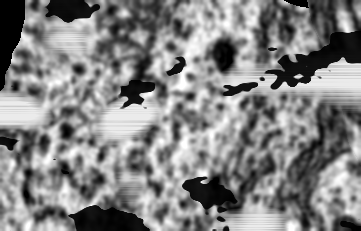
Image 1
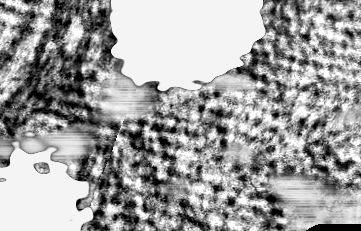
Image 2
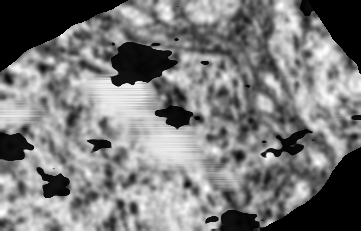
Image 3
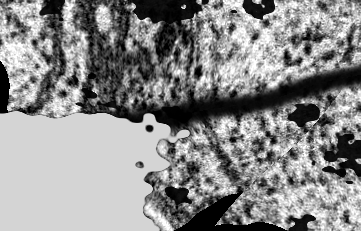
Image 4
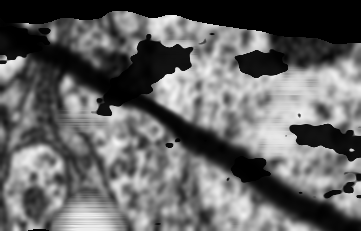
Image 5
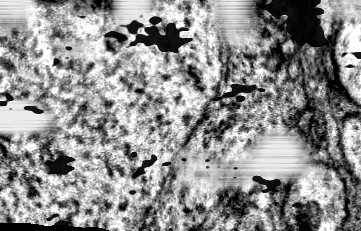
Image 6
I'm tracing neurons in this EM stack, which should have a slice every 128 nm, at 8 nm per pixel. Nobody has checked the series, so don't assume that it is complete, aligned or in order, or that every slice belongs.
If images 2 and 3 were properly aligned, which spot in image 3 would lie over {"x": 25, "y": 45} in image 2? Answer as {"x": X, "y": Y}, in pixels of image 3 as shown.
{"x": 291, "y": 70}

